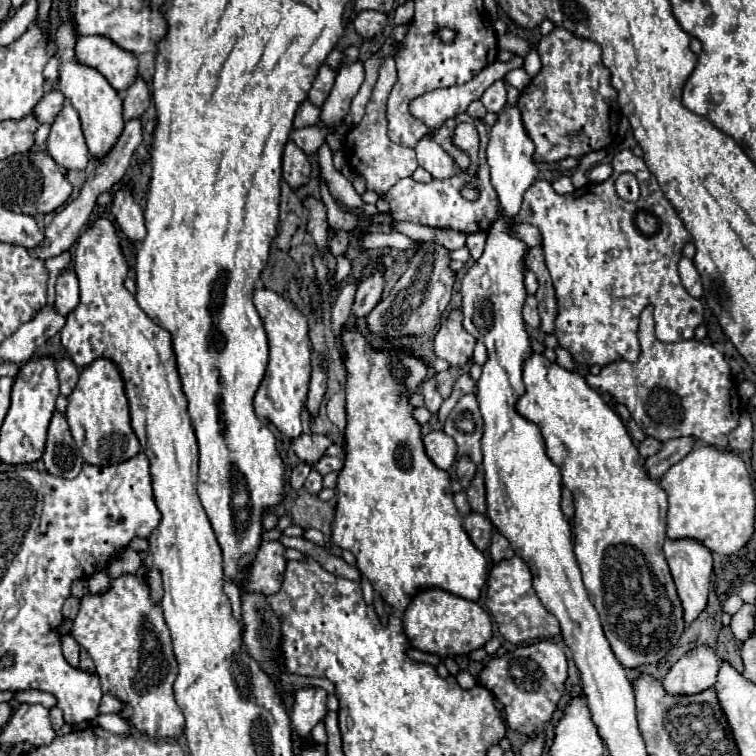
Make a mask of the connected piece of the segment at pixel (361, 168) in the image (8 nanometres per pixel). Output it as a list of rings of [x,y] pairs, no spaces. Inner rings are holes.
[[[386,56],[382,60],[384,62],[378,68],[378,82],[366,104],[366,114],[364,114],[362,122],[348,132],[345,141],[347,141],[346,157],[349,157],[349,163],[358,175],[366,180],[367,190],[385,195],[398,180],[412,176],[412,172],[416,170],[416,152],[412,148],[394,144],[386,134],[386,130],[388,130],[386,100],[388,100],[390,88],[396,82],[396,66],[394,66],[392,56]]]

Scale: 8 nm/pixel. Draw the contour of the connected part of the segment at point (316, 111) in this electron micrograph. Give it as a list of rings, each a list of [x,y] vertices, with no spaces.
[[[304,100],[296,112],[296,118],[294,118],[294,128],[306,128],[306,126],[312,126],[316,124],[320,118],[320,108],[314,106],[310,100]]]

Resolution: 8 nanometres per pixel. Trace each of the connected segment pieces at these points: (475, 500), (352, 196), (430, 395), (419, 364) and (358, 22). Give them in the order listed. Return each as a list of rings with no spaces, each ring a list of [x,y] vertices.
[[[482,470],[476,472],[466,494],[468,494],[468,502],[470,502],[472,510],[484,514],[486,512],[486,498],[484,498],[484,474],[482,474]]]
[[[324,144],[320,150],[318,150],[318,158],[320,158],[320,174],[322,174],[322,180],[326,182],[330,194],[334,200],[350,206],[350,208],[358,208],[358,206],[364,206],[362,198],[354,192],[352,188],[352,182],[346,180],[332,164],[332,150],[328,148],[328,144]]]
[[[428,380],[428,382],[422,384],[422,394],[424,394],[424,406],[426,406],[432,414],[436,414],[438,408],[440,408],[440,404],[442,404],[442,396],[438,394],[438,390],[436,390],[436,386],[434,386],[434,380]]]
[[[348,330],[346,334],[342,334],[342,344],[344,344],[344,350],[346,350],[346,370],[348,370],[348,380],[346,380],[346,410],[348,410],[348,424],[346,424],[346,460],[344,460],[344,468],[338,476],[338,486],[336,486],[336,492],[338,492],[338,506],[336,506],[336,518],[334,518],[334,524],[332,524],[332,536],[330,536],[330,542],[332,546],[338,546],[340,550],[350,550],[354,556],[356,556],[356,562],[358,562],[358,570],[362,572],[364,578],[368,578],[374,586],[374,590],[384,598],[384,602],[388,602],[396,612],[404,612],[412,598],[420,592],[420,590],[426,590],[426,588],[440,588],[440,590],[446,590],[454,596],[460,596],[460,598],[466,598],[466,600],[472,600],[476,602],[480,598],[480,590],[486,584],[488,573],[488,562],[486,557],[468,538],[466,530],[462,528],[462,518],[454,506],[454,500],[452,500],[452,490],[450,490],[450,476],[448,472],[444,470],[438,470],[430,458],[426,456],[424,452],[424,446],[422,446],[422,438],[420,438],[420,424],[412,418],[412,406],[408,404],[408,396],[412,392],[416,392],[422,384],[422,380],[426,378],[426,362],[424,360],[418,360],[414,356],[410,356],[408,352],[400,350],[392,350],[390,354],[388,352],[374,352],[370,346],[366,346],[366,340],[362,334],[358,334],[356,330]]]
[[[372,10],[360,12],[360,14],[354,18],[352,24],[354,24],[354,30],[356,30],[362,38],[370,40],[374,34],[382,32],[382,28],[386,26],[386,14],[382,14],[382,12],[372,12]]]

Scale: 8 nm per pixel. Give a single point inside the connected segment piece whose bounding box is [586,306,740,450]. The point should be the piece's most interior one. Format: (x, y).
(685, 389)

